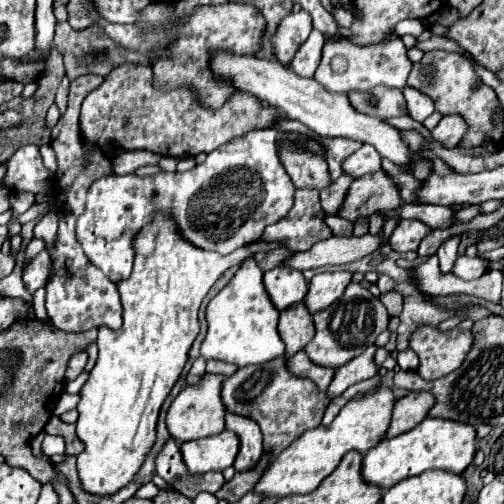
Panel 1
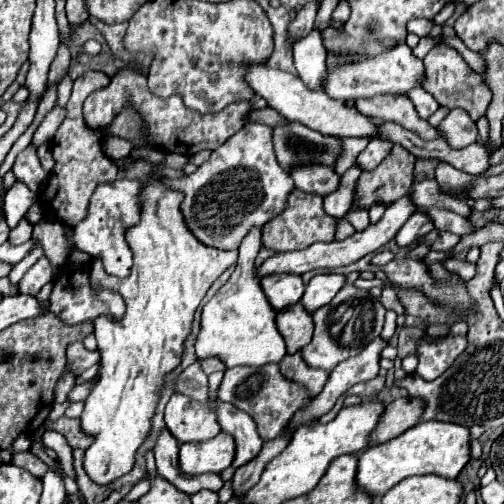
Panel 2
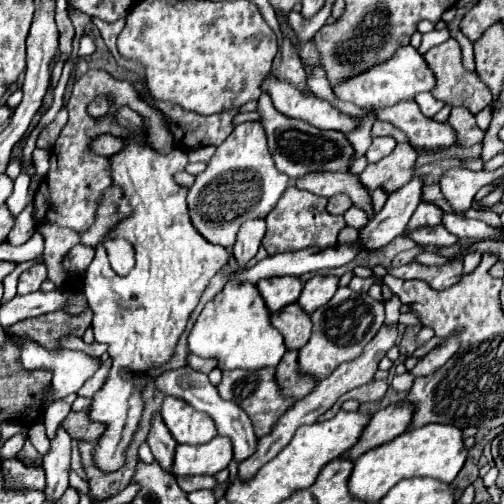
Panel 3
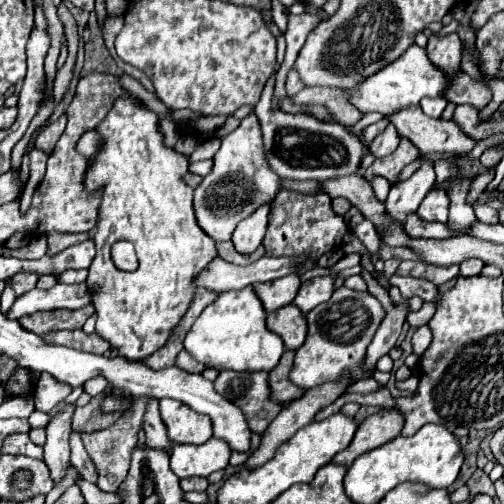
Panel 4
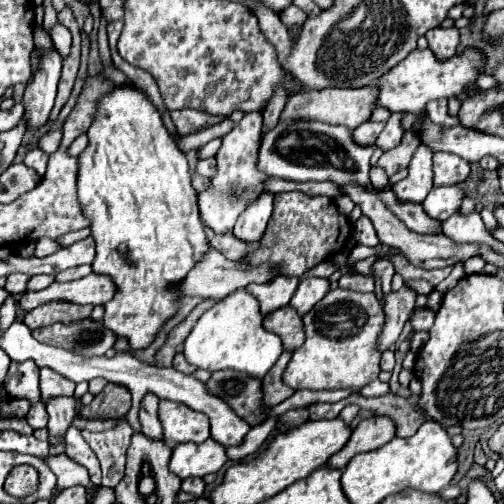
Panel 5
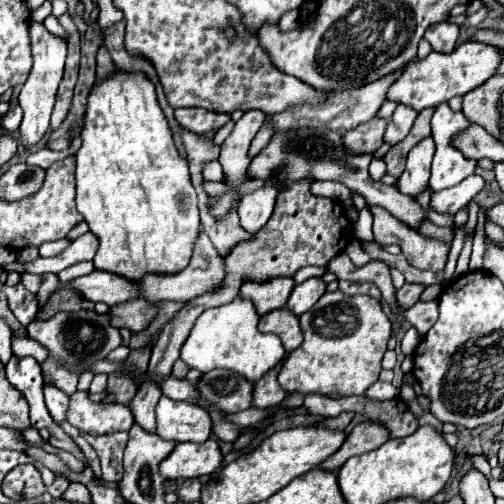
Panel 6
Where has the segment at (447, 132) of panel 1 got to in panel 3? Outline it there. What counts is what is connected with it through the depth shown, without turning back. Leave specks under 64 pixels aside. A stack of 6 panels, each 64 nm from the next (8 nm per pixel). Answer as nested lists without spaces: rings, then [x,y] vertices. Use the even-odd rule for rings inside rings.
[[[452,108],[448,124],[458,132],[460,146],[472,146],[484,140],[484,130],[478,128],[476,116],[468,112],[468,108]]]

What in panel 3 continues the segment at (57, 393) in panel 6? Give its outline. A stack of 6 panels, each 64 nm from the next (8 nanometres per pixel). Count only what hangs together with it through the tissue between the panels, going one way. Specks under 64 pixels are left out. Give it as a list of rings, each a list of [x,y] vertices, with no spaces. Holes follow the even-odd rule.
[[[58,426],[56,436],[50,440],[50,450],[42,464],[46,470],[46,498],[56,502],[68,488],[70,474],[70,436],[62,426]]]

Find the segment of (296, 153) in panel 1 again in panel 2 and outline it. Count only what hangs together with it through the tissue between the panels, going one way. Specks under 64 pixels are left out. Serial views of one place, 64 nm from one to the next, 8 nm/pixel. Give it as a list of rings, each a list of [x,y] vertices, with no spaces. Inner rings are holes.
[[[300,166],[292,170],[292,180],[298,190],[328,196],[340,186],[340,176],[328,166]]]

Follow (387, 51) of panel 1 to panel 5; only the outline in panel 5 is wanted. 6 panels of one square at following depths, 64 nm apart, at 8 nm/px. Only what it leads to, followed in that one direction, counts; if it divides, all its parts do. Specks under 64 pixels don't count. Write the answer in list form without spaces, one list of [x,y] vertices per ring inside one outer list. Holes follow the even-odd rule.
[[[468,46],[464,48],[464,52],[448,60],[436,60],[434,52],[428,48],[414,50],[408,54],[406,60],[402,60],[396,68],[392,68],[392,72],[378,78],[376,86],[380,88],[380,94],[376,106],[384,106],[390,112],[420,114],[426,108],[426,104],[432,100],[464,94],[468,86],[476,84],[478,76],[484,74],[484,66],[486,66],[486,54],[476,46]]]

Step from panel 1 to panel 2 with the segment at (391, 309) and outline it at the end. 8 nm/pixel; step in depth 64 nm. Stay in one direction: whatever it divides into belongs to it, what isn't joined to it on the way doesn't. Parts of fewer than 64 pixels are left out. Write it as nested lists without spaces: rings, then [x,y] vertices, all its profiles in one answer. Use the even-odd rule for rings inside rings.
[[[384,288],[384,290],[382,290],[380,302],[384,304],[384,308],[392,308],[392,310],[396,310],[398,314],[404,314],[404,306],[400,304],[400,300],[398,300],[398,296],[396,296],[396,292],[394,292],[392,288]]]

